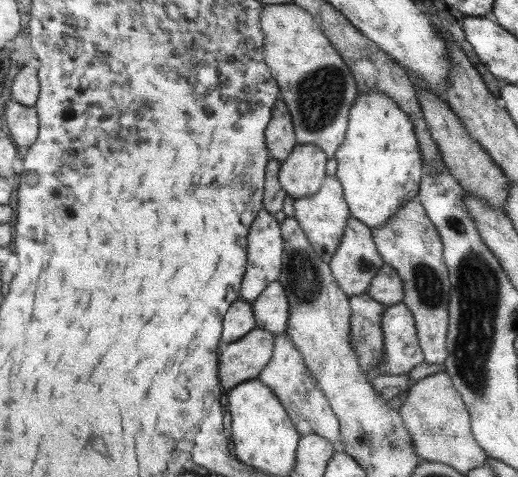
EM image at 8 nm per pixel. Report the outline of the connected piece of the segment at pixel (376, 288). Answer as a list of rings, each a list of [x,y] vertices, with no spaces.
[[[384,264],[379,274],[371,282],[368,294],[376,302],[389,306],[402,303],[405,292],[403,290],[403,279],[395,267]]]

